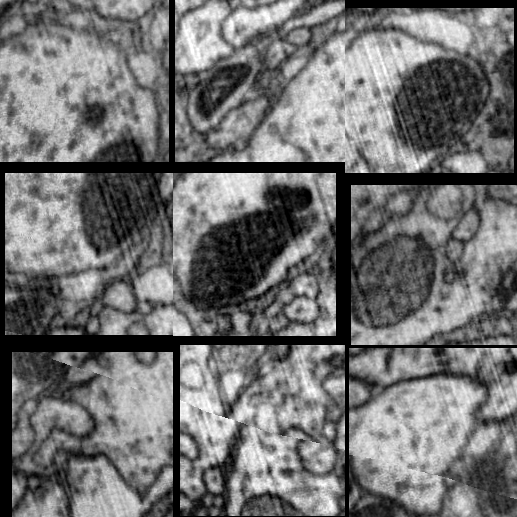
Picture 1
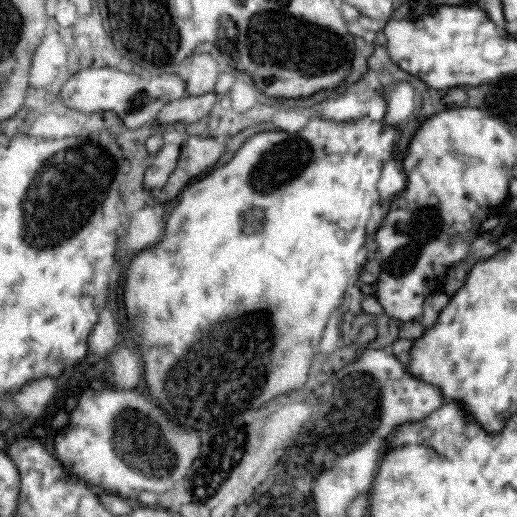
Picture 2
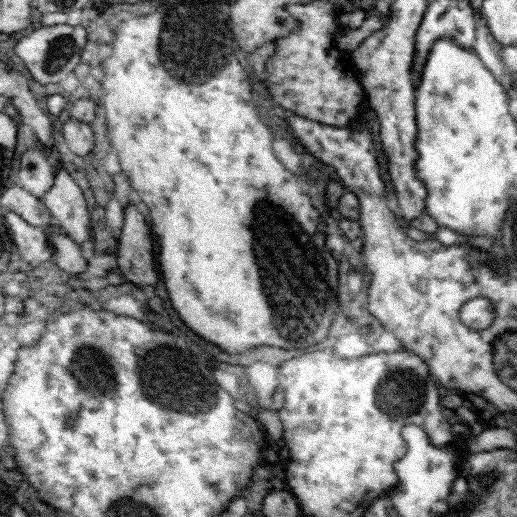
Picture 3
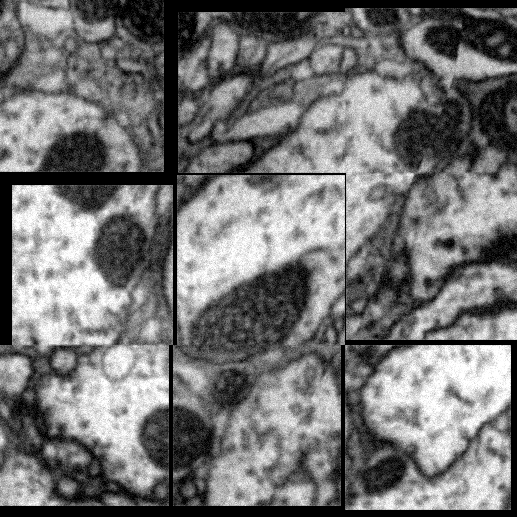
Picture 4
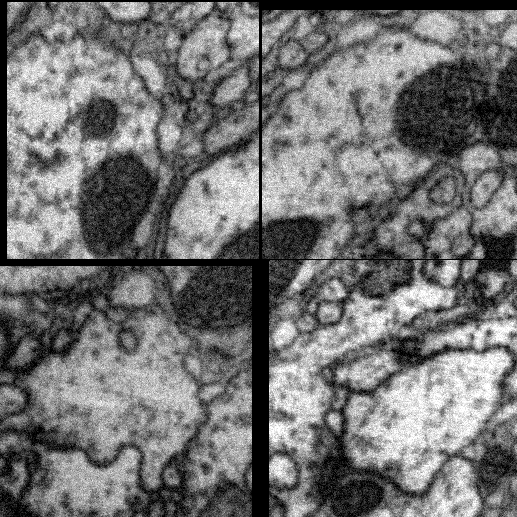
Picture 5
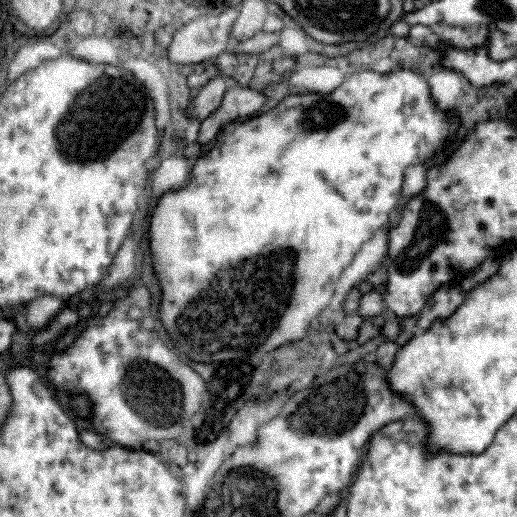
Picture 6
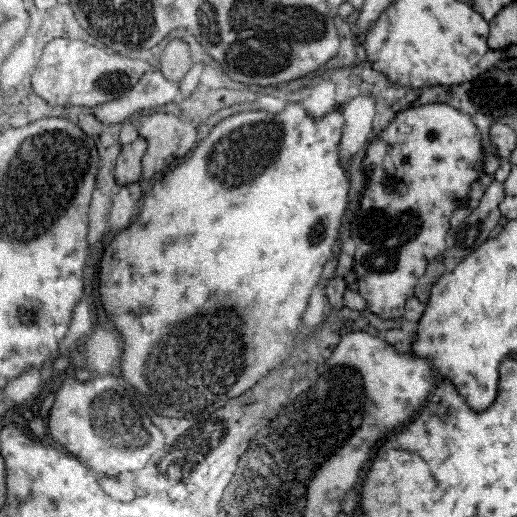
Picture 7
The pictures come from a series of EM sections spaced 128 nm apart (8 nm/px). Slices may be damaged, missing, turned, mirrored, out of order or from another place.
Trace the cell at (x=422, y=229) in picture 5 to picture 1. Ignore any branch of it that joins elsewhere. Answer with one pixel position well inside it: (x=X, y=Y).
(x=469, y=223)

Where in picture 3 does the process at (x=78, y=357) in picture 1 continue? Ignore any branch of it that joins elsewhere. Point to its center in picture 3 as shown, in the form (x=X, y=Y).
(x=281, y=507)

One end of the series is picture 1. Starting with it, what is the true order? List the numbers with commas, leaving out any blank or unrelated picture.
1, 5, 3, 4, 6, 2, 7

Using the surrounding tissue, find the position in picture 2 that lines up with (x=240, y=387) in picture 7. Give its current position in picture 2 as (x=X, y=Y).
(x=255, y=412)

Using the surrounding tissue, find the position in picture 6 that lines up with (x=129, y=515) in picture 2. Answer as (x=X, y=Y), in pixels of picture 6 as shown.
(x=116, y=454)

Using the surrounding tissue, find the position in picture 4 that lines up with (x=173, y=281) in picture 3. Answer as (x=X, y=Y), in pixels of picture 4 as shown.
(x=209, y=197)

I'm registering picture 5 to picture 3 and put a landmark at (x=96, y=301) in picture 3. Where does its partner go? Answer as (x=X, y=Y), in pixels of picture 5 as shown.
(x=157, y=107)

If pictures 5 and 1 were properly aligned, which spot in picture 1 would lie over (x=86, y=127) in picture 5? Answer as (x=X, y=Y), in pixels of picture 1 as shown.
(x=75, y=129)

